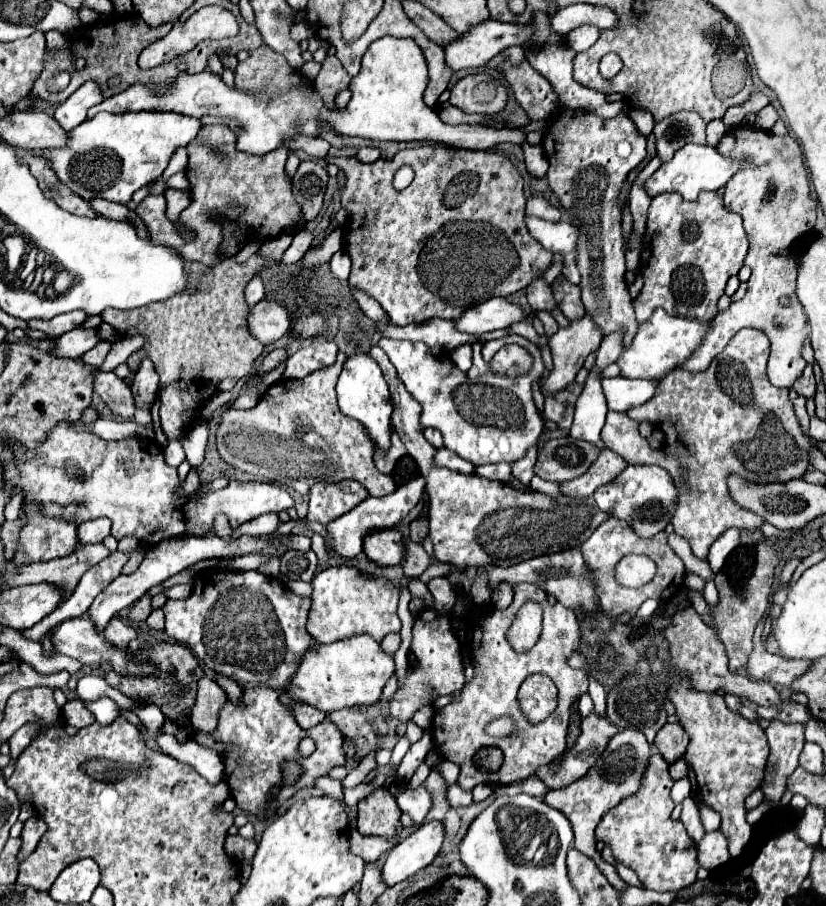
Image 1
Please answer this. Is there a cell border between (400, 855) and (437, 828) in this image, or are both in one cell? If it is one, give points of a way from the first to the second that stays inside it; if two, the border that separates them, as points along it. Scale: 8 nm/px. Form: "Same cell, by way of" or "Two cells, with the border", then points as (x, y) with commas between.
Same cell, by way of (437, 829)

